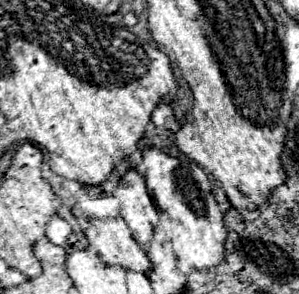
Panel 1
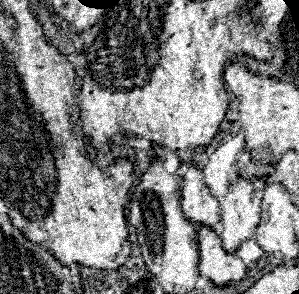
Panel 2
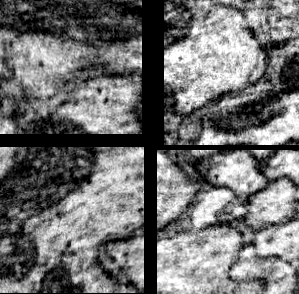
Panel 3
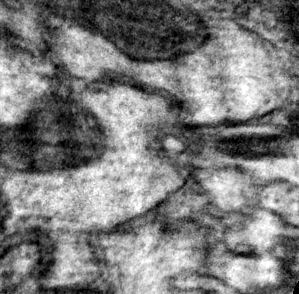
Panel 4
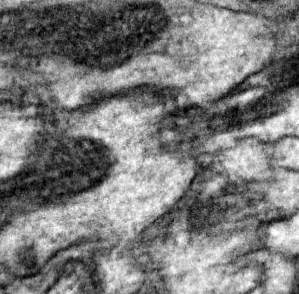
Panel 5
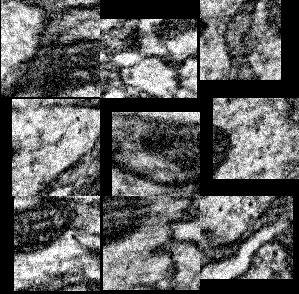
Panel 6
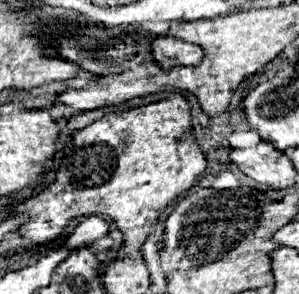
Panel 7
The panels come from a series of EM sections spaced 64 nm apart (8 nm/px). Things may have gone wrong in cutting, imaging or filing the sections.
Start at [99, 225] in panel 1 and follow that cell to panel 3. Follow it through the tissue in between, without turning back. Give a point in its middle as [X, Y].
[273, 206]

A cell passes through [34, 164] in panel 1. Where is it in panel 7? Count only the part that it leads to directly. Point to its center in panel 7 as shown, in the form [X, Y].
[243, 248]

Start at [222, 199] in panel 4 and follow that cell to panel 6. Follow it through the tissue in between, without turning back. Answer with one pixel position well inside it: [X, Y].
[153, 75]

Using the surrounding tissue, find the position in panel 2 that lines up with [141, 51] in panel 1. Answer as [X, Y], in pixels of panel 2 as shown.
[90, 70]

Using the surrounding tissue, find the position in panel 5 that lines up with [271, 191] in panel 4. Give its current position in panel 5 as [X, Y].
[275, 151]

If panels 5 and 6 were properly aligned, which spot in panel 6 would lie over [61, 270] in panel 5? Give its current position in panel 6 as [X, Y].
[254, 254]

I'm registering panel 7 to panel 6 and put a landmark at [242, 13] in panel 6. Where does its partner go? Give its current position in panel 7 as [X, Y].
[157, 230]

